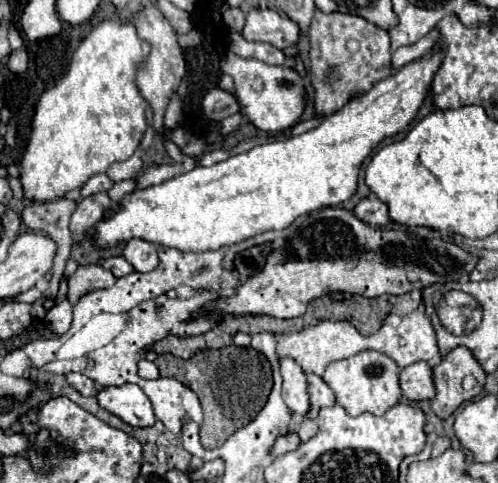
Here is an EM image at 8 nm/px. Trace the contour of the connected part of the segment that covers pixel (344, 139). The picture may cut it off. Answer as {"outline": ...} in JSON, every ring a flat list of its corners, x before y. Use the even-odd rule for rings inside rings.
{"outline":[[442,45,440,51,432,51,430,59,428,55,422,59,416,59,394,75,378,81,370,91,352,97,342,109,322,119,322,123,306,131,298,137,276,141,276,143,264,143,258,145,246,153,234,155,222,163,216,163,212,167,194,167,192,171,172,177,160,185,152,185,144,191,132,191,122,199,122,211,118,211,110,219,102,219,96,223,94,239,98,239,100,245,112,247,114,243,128,241,128,239,146,239,150,243,174,247,180,251,208,251,208,249,220,249,226,245,234,245,240,241,246,241,248,237,266,233,266,231,280,231,290,227,300,215,334,207,344,201,348,201,356,189,358,189,358,175,364,159,372,153,376,145,380,145,384,139,394,137,396,133,402,133,408,129,408,125,414,121,418,109,422,107,432,79,446,55,446,47]]}

